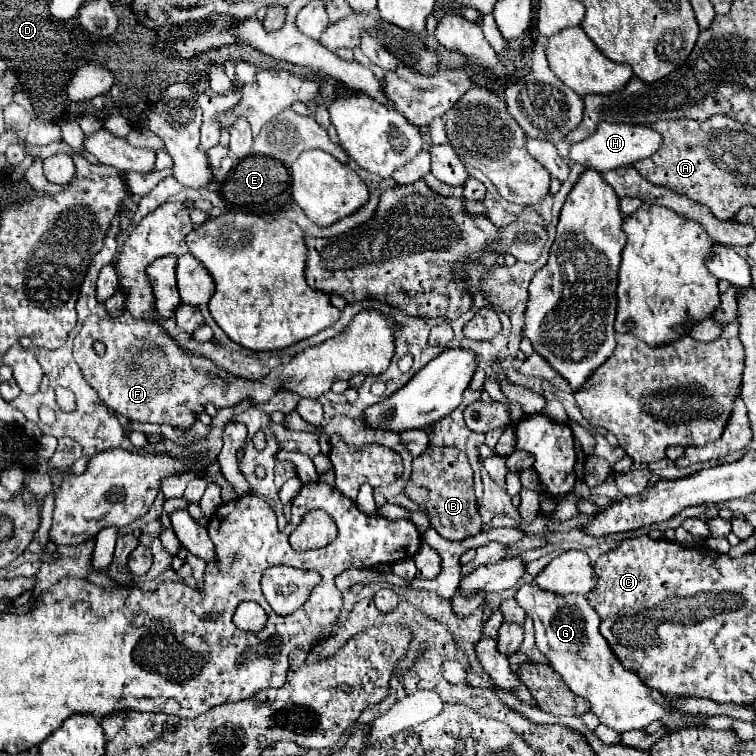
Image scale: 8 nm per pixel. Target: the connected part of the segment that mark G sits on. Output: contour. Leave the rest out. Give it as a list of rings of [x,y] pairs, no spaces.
[[[522,585],[516,591],[516,601],[534,619],[536,647],[546,655],[550,667],[564,679],[570,691],[590,701],[592,713],[600,719],[602,725],[618,733],[646,729],[656,719],[674,731],[700,725],[690,717],[676,717],[660,691],[646,687],[640,683],[638,675],[632,675],[632,671],[624,671],[624,667],[620,667],[620,661],[612,657],[612,649],[600,635],[600,617],[588,605],[586,597],[570,595],[566,599],[562,595],[552,595],[536,585]]]

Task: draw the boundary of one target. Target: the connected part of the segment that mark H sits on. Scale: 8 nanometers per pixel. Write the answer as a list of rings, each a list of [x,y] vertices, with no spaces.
[[[604,121],[604,123],[600,123],[600,127],[596,129],[594,135],[572,145],[570,159],[584,165],[584,167],[594,167],[600,173],[606,173],[610,169],[626,167],[626,165],[632,165],[632,163],[652,155],[660,145],[662,145],[662,135],[658,131],[654,131],[652,127]]]

